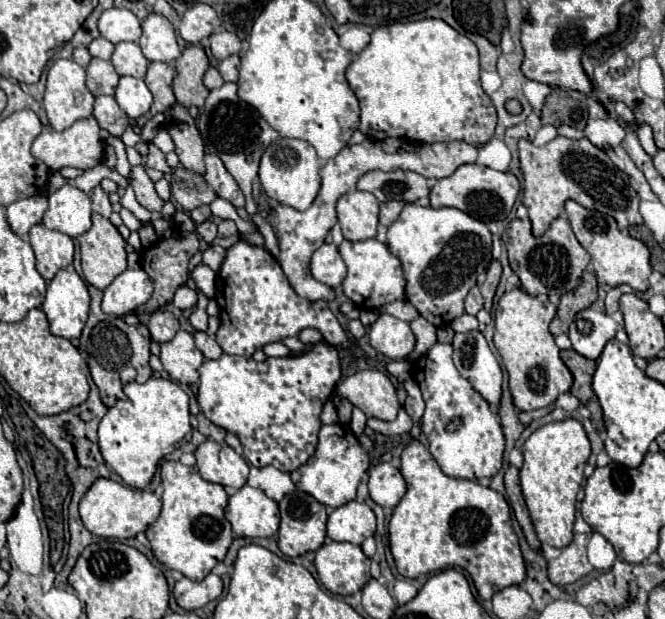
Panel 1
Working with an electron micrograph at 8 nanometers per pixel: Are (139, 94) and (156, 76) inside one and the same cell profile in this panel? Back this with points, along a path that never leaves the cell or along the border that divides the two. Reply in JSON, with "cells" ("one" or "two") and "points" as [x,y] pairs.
{"cells":"two","points":[[136,119],[146,114],[153,104],[152,93],[148,90],[143,78]]}

